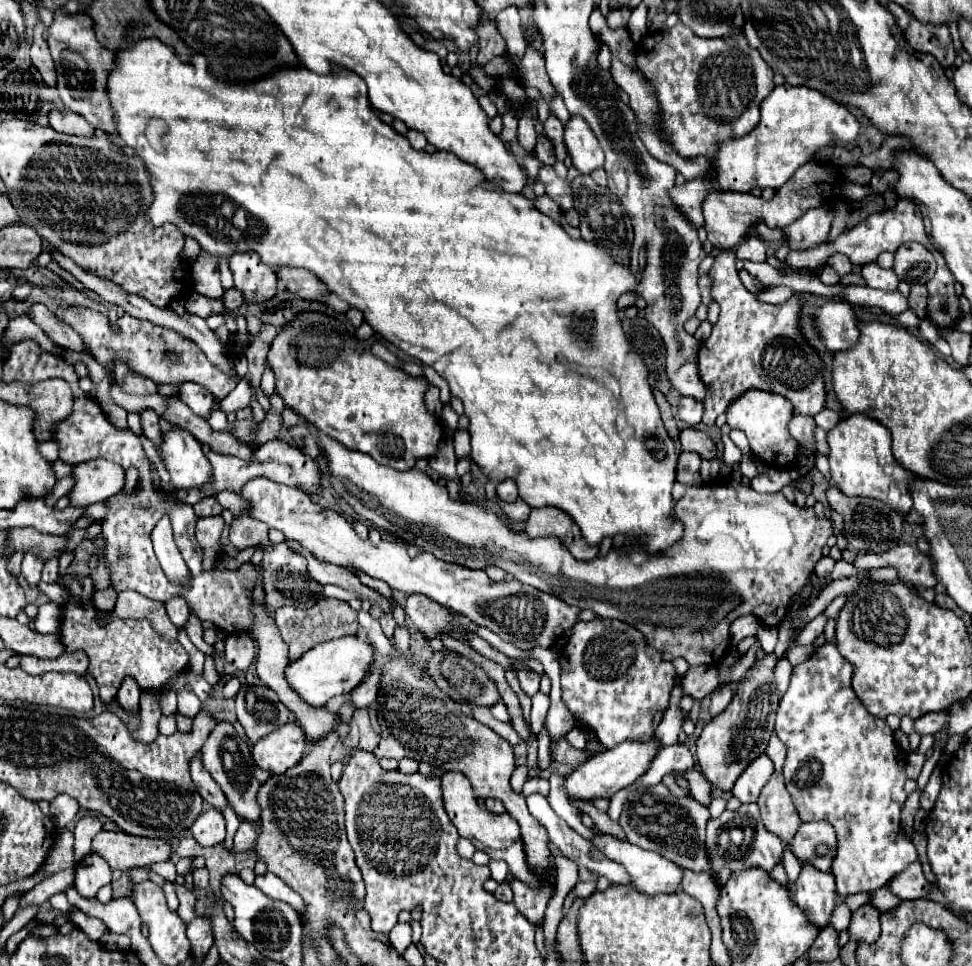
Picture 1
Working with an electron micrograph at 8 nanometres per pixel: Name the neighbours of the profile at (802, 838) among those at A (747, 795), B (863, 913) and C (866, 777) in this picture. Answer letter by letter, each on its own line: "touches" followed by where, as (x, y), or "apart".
A: apart
B: apart
C: touches (835, 833)

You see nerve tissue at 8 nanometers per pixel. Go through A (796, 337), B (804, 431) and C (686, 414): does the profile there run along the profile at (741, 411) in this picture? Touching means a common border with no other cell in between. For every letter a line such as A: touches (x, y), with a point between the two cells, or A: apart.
A: touches (764, 390)
B: touches (790, 433)
C: apart

